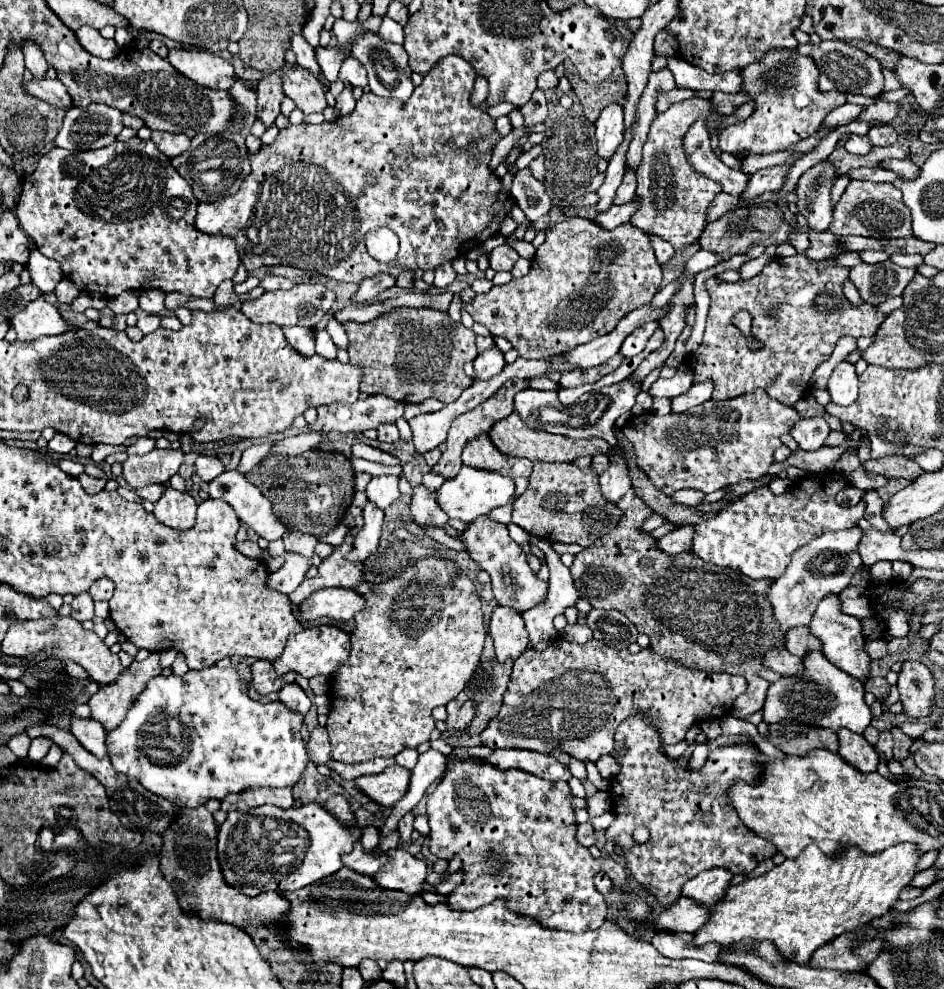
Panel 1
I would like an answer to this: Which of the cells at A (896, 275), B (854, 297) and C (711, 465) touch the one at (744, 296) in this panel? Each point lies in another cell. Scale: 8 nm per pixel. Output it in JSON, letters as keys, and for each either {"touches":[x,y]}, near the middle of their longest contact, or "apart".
{"A":{"touches":[871,303]},"B":{"touches":[847,297]},"C":{"touches":[752,391]}}

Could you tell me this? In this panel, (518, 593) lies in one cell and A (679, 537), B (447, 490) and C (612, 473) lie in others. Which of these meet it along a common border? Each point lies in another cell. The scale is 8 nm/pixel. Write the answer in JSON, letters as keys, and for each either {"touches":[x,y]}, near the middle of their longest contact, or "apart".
{"A":"apart","B":{"touches":[477,517]},"C":"apart"}

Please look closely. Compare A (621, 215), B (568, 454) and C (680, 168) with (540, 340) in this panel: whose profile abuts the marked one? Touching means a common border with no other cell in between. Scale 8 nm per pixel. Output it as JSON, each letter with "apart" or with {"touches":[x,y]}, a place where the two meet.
{"A":{"touches":[609,229]},"B":"apart","C":{"touches":[639,228]}}

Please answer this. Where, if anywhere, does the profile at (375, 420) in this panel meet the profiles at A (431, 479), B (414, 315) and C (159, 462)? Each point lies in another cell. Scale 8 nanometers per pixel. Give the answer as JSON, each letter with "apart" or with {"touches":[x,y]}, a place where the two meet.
{"A":"apart","B":{"touches":[388,397]},"C":"apart"}

